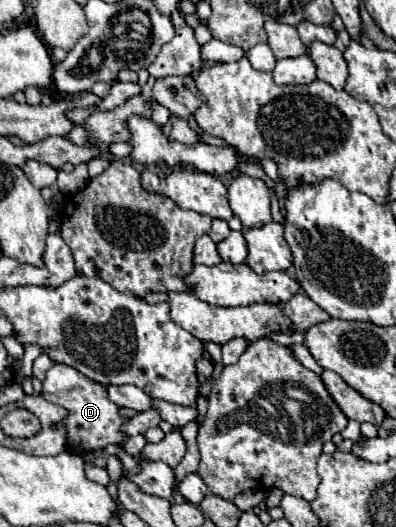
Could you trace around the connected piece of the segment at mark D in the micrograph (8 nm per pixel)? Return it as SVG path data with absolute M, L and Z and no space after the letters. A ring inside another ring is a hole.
M55 364L47 378L43 380L41 396L57 406L63 406L67 410L67 418L63 420L67 430L67 446L75 454L103 450L109 444L121 446L129 436L121 430L129 418L121 416L121 408L109 400L107 386L83 376L79 370L67 366L67 364Z

